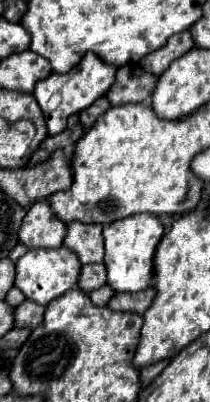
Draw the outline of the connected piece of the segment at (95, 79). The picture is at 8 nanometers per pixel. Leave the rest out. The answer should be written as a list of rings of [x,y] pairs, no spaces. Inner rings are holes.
[[[86,52],[84,58],[80,60],[80,64],[76,64],[76,68],[72,68],[72,72],[66,72],[64,76],[60,74],[50,74],[48,78],[44,80],[38,80],[36,82],[36,88],[34,88],[34,98],[38,100],[40,106],[46,106],[48,98],[54,94],[54,92],[60,92],[62,94],[62,104],[48,112],[48,110],[42,110],[44,114],[44,120],[46,120],[46,128],[48,128],[48,134],[54,136],[58,132],[62,132],[66,128],[66,120],[68,116],[88,108],[94,100],[98,100],[100,96],[104,96],[108,92],[108,88],[114,84],[114,76],[116,76],[116,68],[114,66],[108,66],[108,64],[102,64],[102,60],[92,54],[92,52]]]

